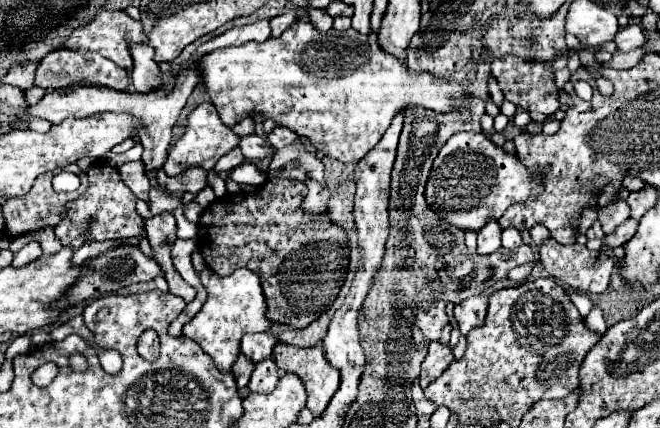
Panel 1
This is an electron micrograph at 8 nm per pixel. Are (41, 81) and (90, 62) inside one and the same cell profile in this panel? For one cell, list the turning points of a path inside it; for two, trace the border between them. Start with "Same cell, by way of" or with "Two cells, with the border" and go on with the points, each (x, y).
Same cell, by way of (60, 80)

